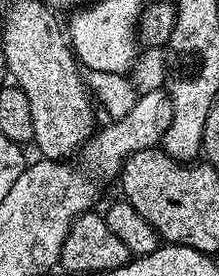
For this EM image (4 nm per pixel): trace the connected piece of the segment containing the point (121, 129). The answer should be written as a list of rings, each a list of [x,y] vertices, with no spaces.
[[[161,89],[141,94],[130,113],[121,119],[111,120],[108,123],[109,127],[101,126],[93,134],[92,138],[84,144],[82,156],[84,155],[90,170],[97,171],[104,179],[115,180],[120,170],[124,168],[124,162],[131,155],[142,149],[161,146],[166,129],[170,129],[170,121],[173,117],[172,98],[168,96],[167,90]]]

